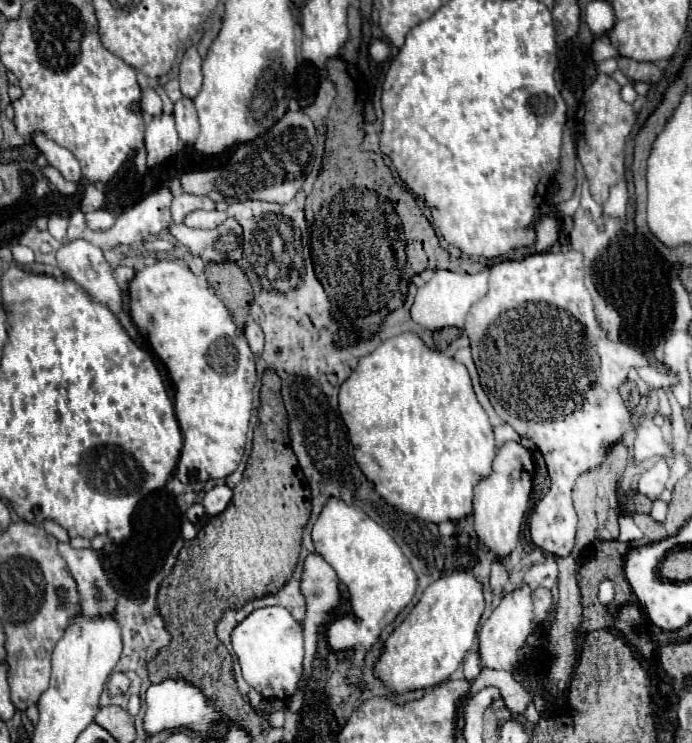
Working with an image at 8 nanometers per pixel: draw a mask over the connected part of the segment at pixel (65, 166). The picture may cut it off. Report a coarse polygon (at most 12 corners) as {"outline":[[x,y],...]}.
{"outline":[[42,131],[32,133],[34,145],[66,181],[82,177],[68,149],[50,141]]}

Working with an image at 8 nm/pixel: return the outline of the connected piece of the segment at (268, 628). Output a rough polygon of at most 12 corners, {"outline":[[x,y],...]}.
{"outline":[[254,609],[232,631],[250,687],[288,699],[302,675],[302,625]]}

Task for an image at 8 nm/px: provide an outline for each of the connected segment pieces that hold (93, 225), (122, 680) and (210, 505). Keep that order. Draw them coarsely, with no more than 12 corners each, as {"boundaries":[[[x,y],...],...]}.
{"boundaries":[[[106,211],[86,213],[92,231],[108,231],[116,217]],[[112,673],[108,693],[122,695],[130,687],[124,673]],[[218,485],[202,499],[206,515],[220,515],[232,499],[230,487]]]}

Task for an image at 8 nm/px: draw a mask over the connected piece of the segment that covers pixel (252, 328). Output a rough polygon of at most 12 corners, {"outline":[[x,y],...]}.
{"outline":[[254,319],[244,325],[244,335],[254,355],[264,347],[264,333]]}

